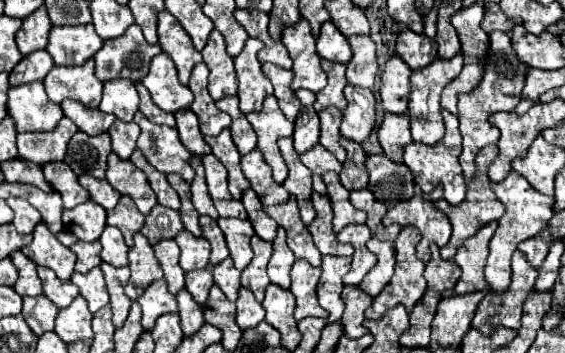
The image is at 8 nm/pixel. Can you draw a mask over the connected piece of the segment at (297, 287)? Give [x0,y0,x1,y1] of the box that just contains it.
[289,260,327,322]

